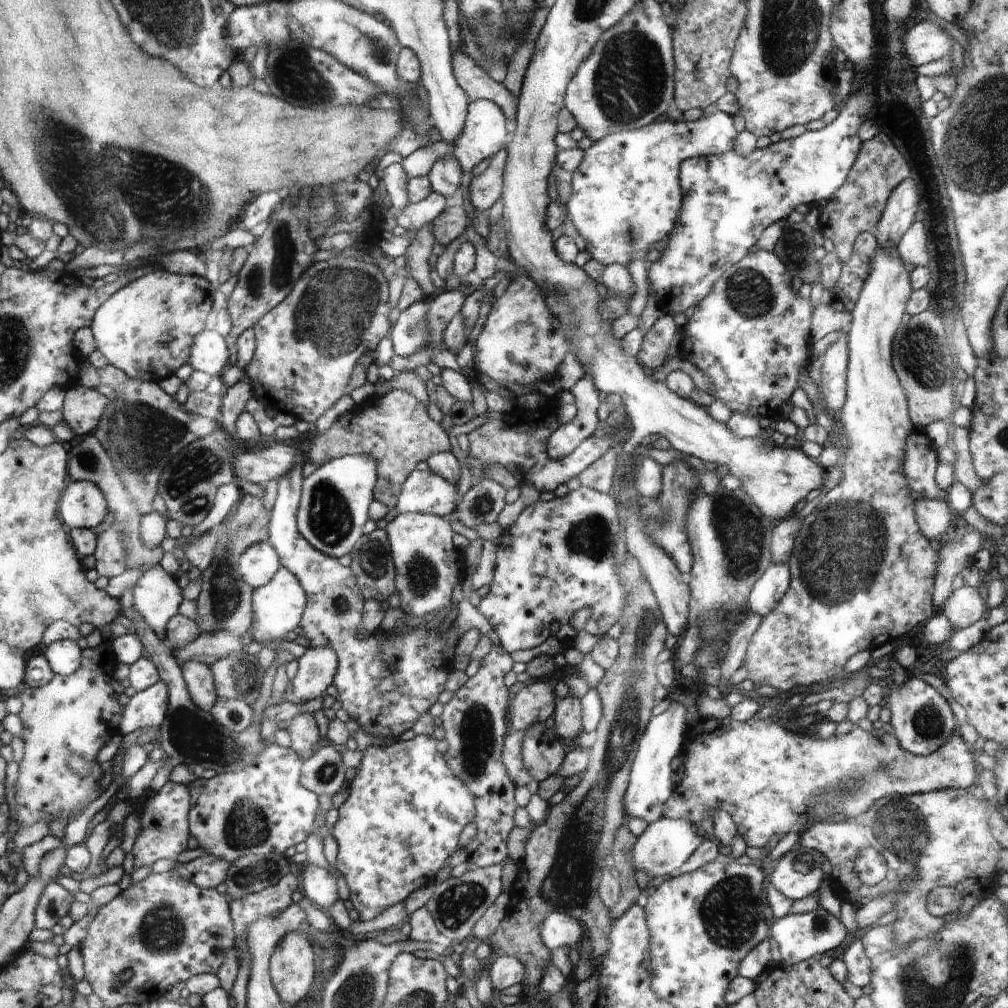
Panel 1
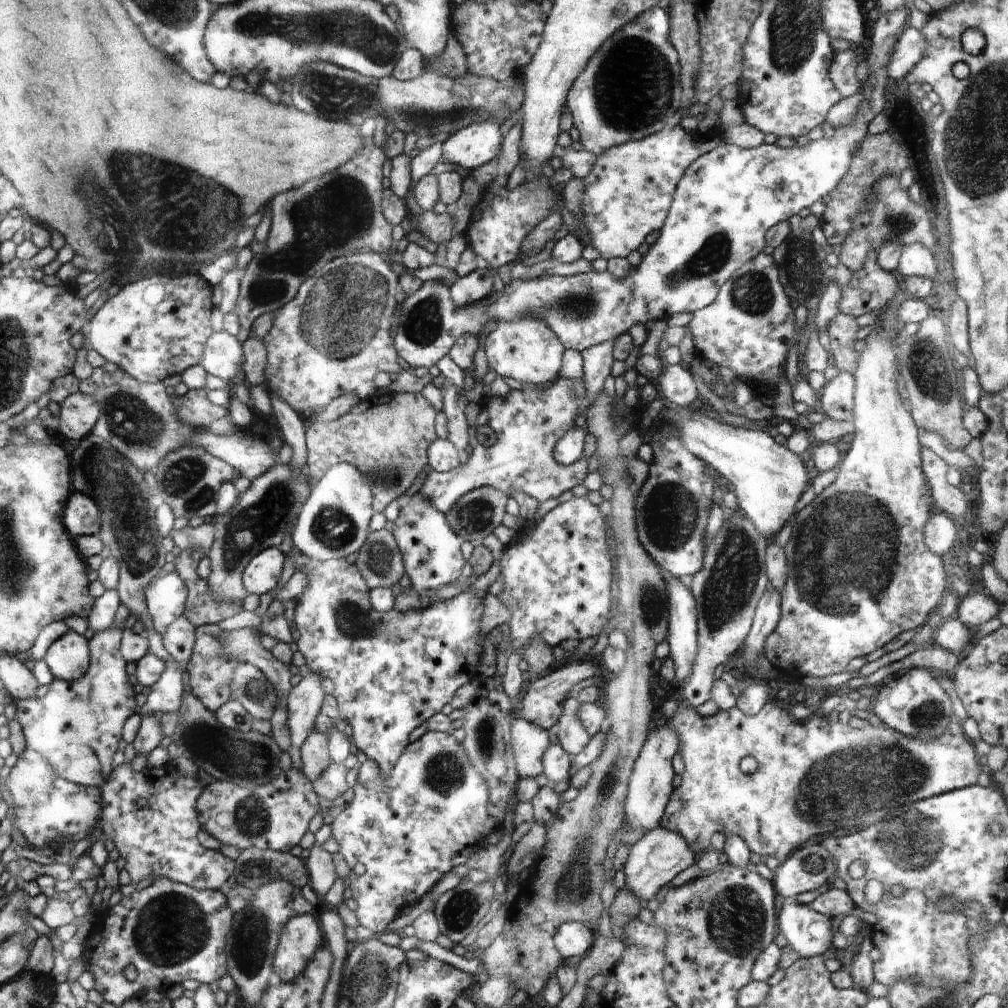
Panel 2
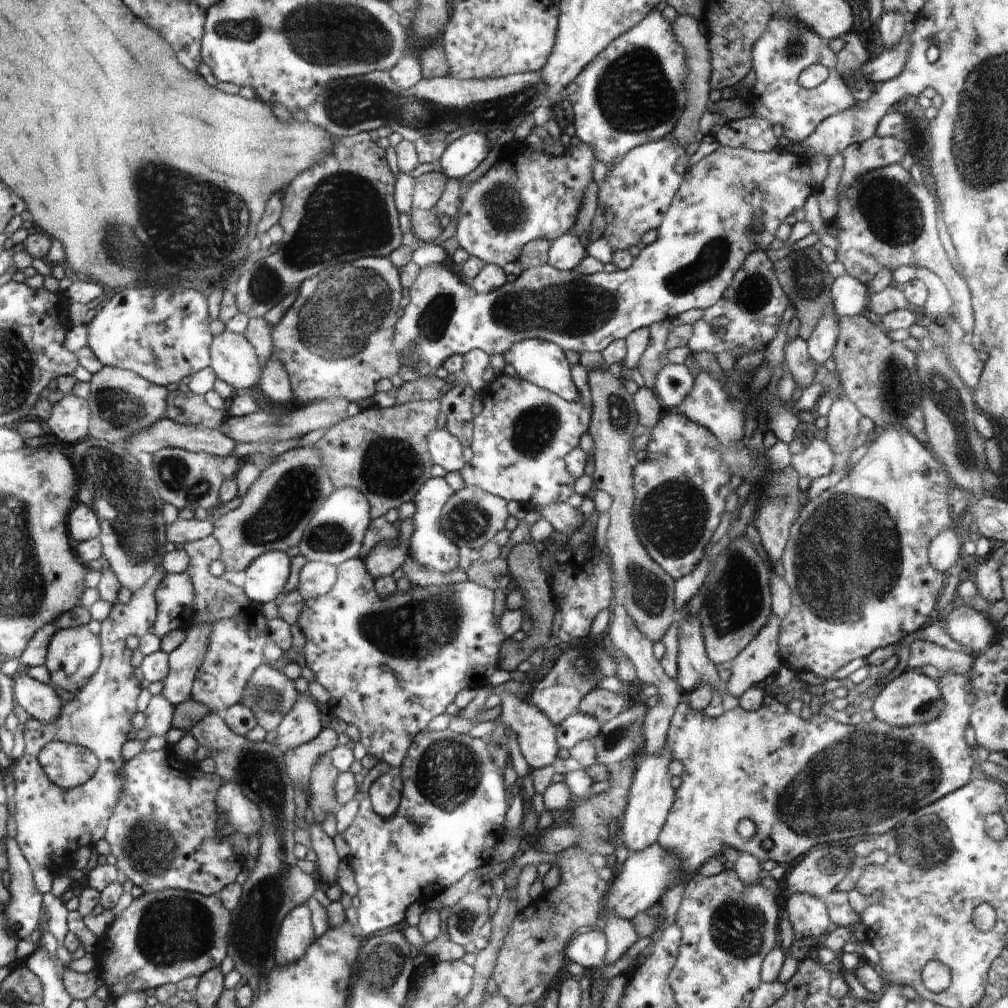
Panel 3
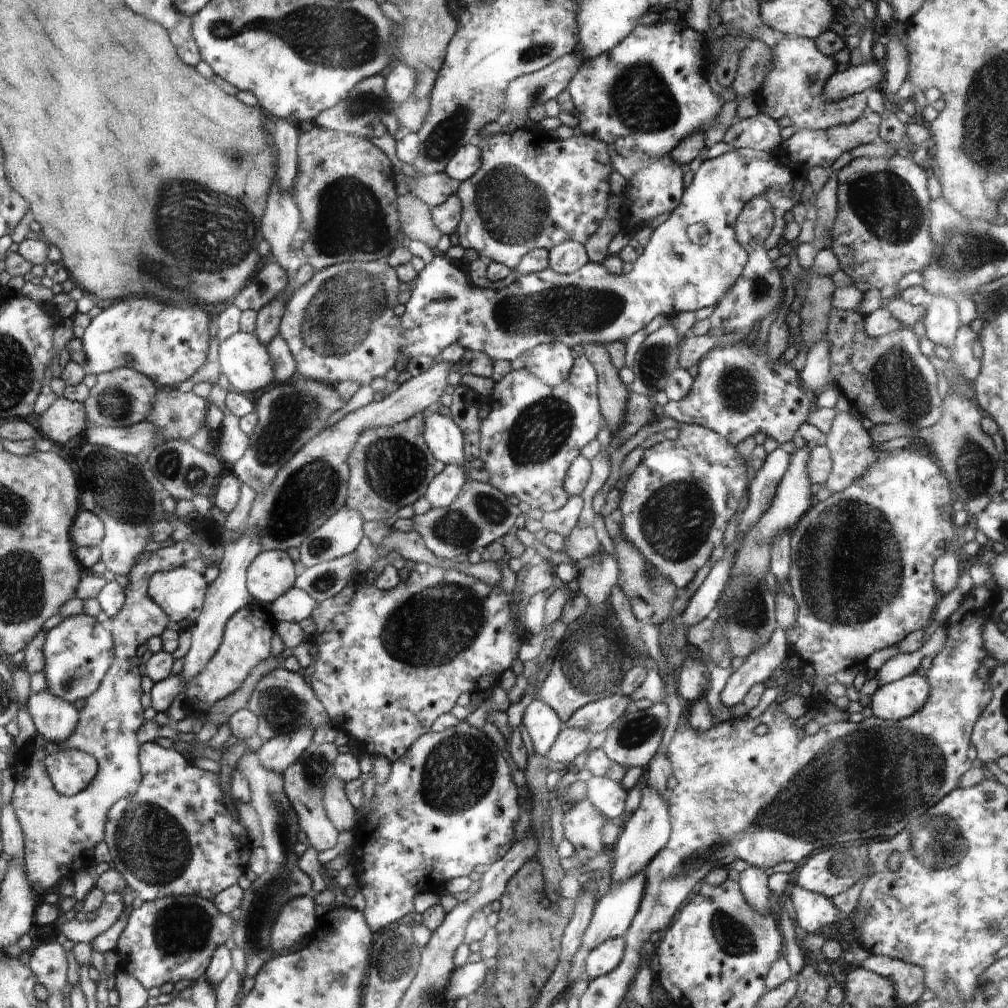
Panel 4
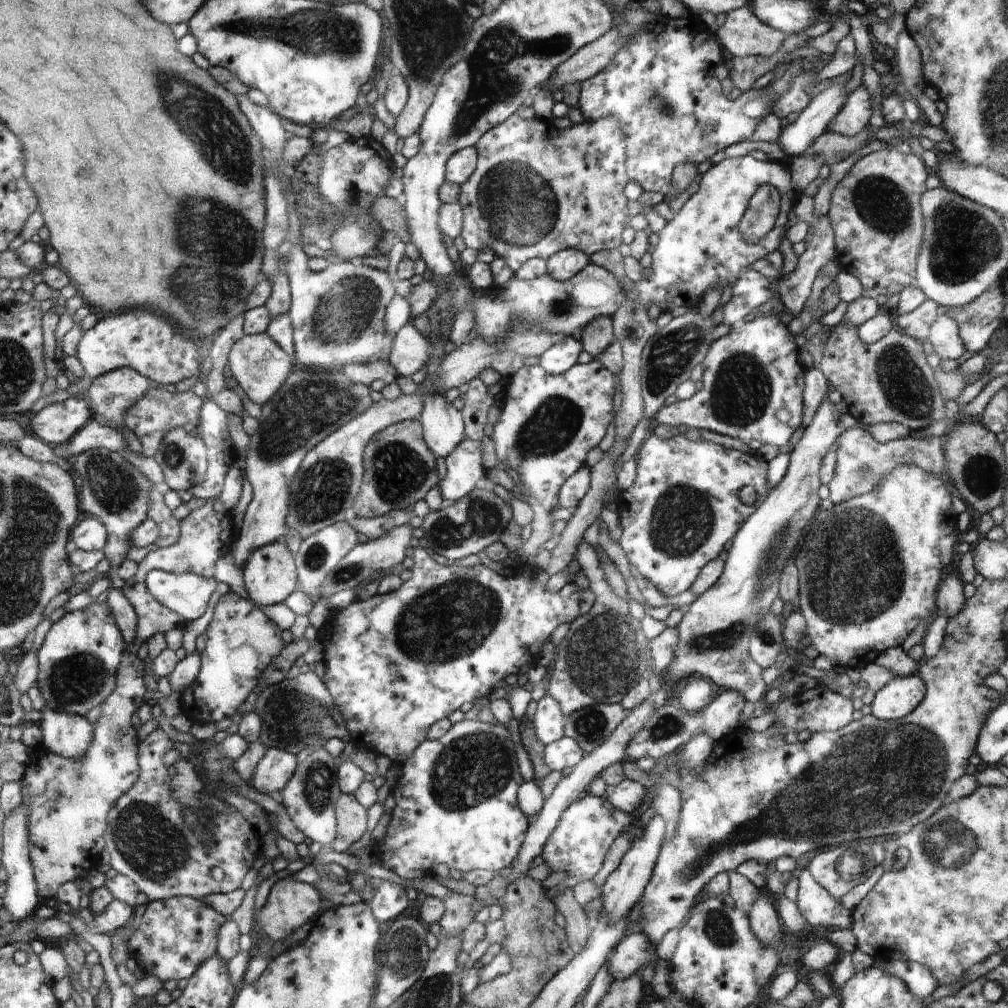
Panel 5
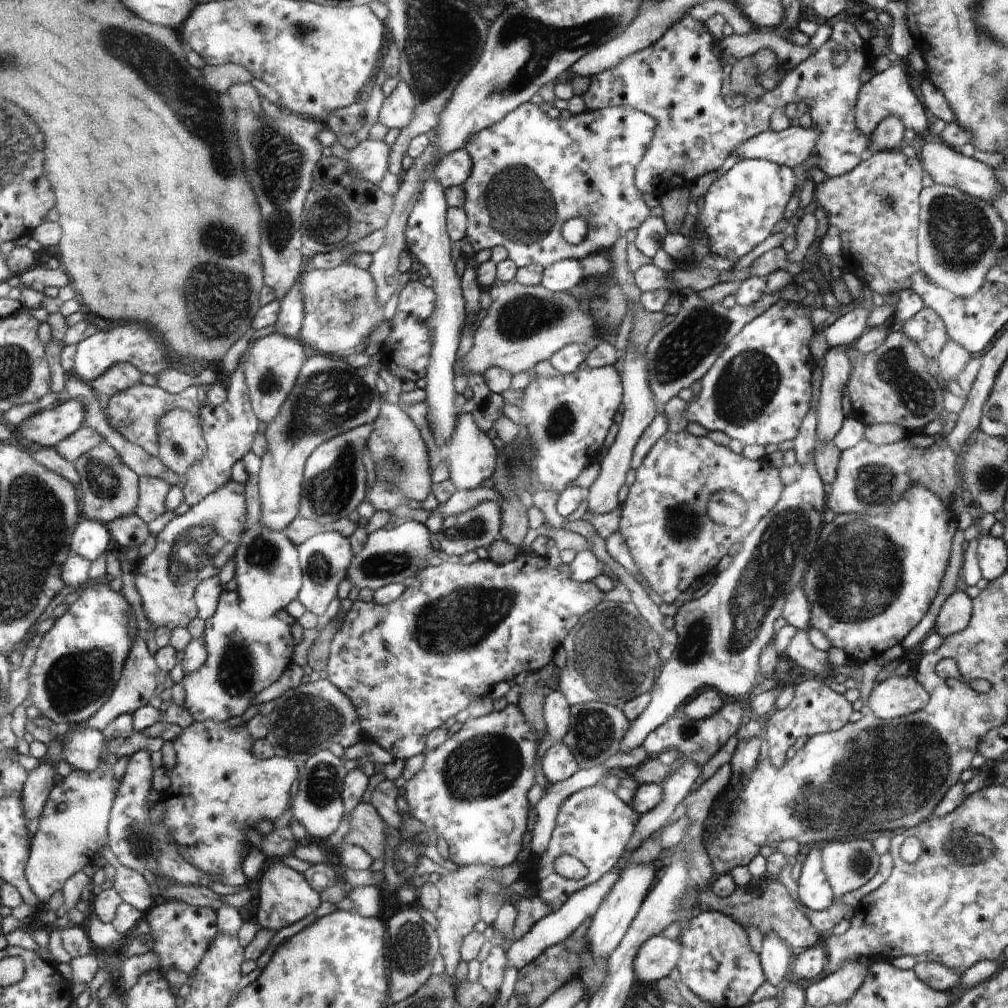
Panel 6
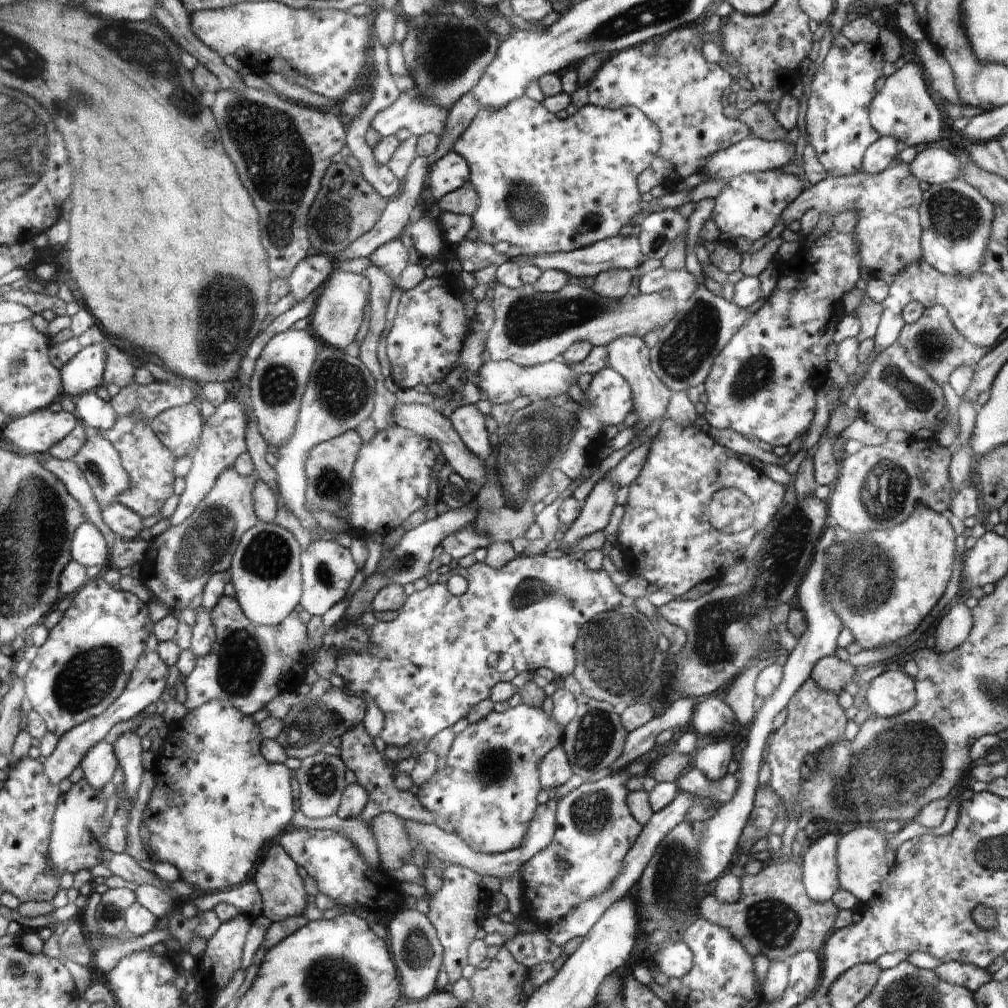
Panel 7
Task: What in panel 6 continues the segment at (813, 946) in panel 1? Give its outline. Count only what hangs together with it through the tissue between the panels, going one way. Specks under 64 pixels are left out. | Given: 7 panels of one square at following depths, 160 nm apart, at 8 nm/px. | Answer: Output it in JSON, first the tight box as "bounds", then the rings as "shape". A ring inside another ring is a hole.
{"bounds":[797,849,835,910],"shape":[[[812,849],[803,862],[797,880],[798,902],[810,910],[824,910],[835,902],[832,887],[824,874],[820,849]]]}

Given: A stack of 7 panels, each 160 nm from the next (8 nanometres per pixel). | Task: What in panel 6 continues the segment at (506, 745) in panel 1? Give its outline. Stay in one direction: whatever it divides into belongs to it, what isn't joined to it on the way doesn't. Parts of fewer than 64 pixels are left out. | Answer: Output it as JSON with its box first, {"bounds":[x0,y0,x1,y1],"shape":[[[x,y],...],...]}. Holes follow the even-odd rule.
{"bounds":[543,689,570,742],"shape":[[[557,689],[545,696],[543,715],[546,730],[554,738],[554,742],[561,742],[570,726],[570,704],[565,694]]]}

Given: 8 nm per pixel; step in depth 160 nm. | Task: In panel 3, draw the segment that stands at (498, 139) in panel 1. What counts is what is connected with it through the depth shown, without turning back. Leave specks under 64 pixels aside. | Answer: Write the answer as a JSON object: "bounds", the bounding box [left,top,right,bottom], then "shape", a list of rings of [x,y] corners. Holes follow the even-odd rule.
{"bounds":[439,133,490,180],"shape":[[[471,133],[451,142],[439,162],[448,178],[461,180],[476,170],[490,151],[486,134]]]}

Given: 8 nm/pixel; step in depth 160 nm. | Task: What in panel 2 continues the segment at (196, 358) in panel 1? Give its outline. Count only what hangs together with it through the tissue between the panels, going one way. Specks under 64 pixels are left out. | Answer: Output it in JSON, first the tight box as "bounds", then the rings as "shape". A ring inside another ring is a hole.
{"bounds":[199,329,245,382],"shape":[[[222,329],[205,342],[204,356],[199,362],[207,374],[229,382],[236,382],[238,370],[244,368],[245,351],[242,342]]]}

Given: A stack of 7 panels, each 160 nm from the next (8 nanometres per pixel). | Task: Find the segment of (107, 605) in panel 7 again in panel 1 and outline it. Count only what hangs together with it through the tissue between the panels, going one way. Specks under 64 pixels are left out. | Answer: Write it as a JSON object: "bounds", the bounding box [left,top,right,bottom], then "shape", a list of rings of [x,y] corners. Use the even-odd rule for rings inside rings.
{"bounds":[44,639,84,677],"shape":[[[62,639],[44,648],[44,656],[49,662],[50,668],[55,675],[67,677],[81,668],[84,660],[84,650],[80,648],[77,641]]]}

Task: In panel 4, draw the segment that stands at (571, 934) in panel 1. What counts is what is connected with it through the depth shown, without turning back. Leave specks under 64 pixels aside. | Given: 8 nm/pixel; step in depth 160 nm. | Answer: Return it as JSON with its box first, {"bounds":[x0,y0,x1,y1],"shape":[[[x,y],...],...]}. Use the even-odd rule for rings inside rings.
{"bounds":[585,937,625,981],"shape":[[[616,937],[590,951],[585,962],[586,978],[593,981],[612,972],[620,964],[624,949],[625,937]]]}

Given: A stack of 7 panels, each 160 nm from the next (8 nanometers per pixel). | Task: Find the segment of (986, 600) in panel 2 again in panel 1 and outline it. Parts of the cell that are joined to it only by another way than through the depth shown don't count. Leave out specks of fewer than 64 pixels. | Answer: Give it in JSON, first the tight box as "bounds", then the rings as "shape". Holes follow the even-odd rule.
{"bounds":[940,585,988,630],"shape":[[[964,585],[952,591],[940,612],[949,620],[952,630],[962,630],[980,620],[988,608],[977,587]]]}

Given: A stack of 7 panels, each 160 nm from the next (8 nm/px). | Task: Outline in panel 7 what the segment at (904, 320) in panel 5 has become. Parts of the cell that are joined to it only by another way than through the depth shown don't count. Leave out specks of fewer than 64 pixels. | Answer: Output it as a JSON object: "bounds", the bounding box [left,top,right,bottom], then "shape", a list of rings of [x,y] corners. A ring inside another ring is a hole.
{"bounds":[898,305,990,384],"shape":[[[934,305],[927,308],[924,314],[913,323],[904,323],[898,327],[898,342],[907,350],[910,360],[930,375],[930,378],[937,384],[949,383],[949,376],[959,366],[968,365],[974,368],[983,356],[990,352],[988,347],[979,347],[967,341],[954,328],[947,310],[942,305]]]}

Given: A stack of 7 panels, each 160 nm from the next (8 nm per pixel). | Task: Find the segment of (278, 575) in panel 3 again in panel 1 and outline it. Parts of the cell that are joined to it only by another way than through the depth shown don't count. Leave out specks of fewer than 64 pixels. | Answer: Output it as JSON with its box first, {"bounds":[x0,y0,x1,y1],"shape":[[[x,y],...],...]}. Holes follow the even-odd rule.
{"bounds":[238,542,281,590],"shape":[[[270,542],[248,547],[238,558],[238,568],[250,590],[260,589],[276,576],[281,559]]]}

